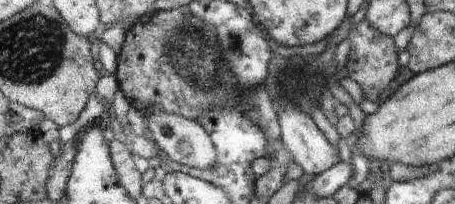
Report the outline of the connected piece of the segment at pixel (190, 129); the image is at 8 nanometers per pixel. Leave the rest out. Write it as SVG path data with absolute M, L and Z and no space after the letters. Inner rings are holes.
M168 113L148 115L146 119L147 123L149 123L149 129L151 129L155 143L163 150L163 153L169 155L169 160L192 168L201 169L213 169L213 167L217 165L217 151L215 151L215 147L208 132L203 129L203 126L199 122L185 119L185 117L181 117L180 115ZM181 143L190 145L191 148L188 150L187 154L183 154L180 151Z

